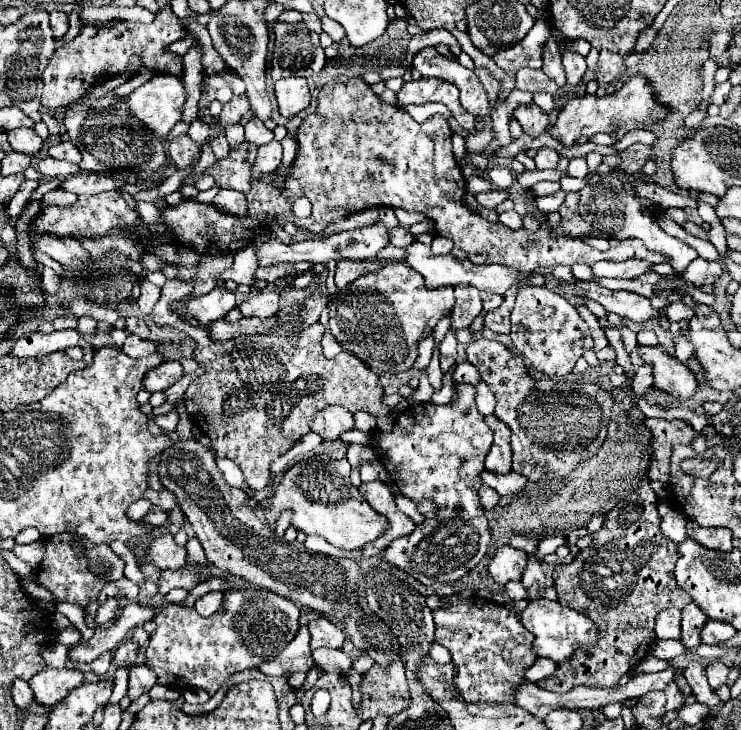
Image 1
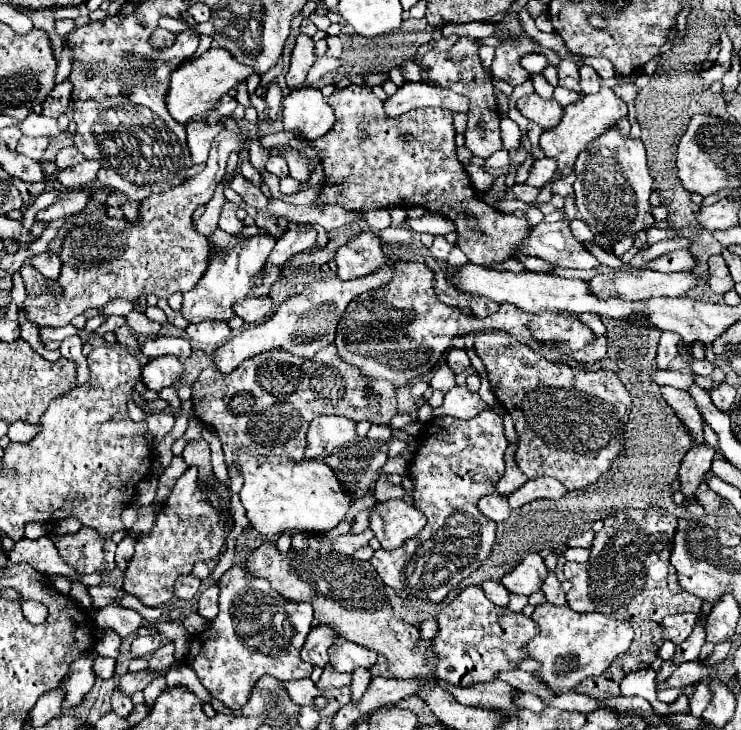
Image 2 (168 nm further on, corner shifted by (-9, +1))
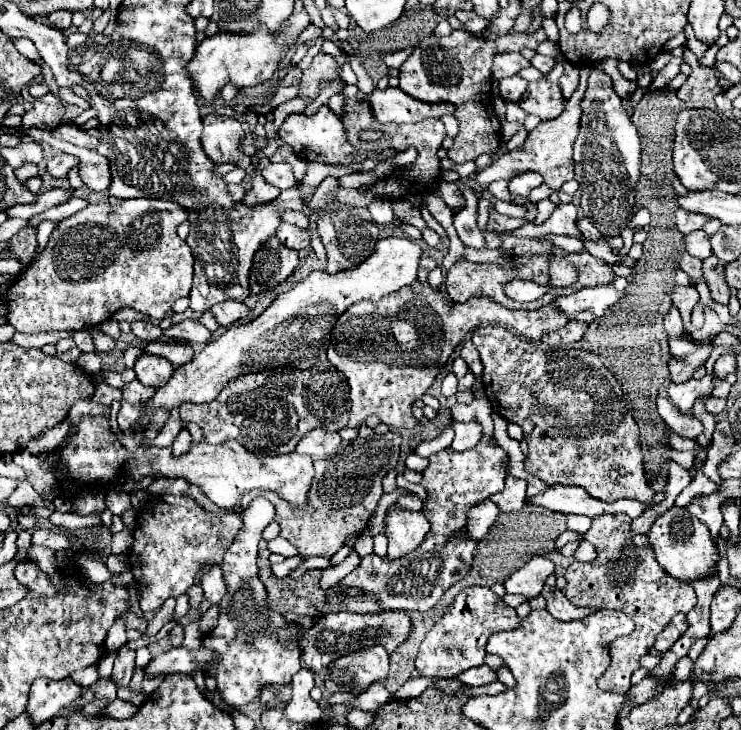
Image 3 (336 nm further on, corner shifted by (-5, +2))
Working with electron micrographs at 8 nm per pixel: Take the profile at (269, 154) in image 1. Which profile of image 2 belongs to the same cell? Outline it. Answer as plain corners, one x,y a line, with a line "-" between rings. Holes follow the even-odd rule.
270,156
266,162
266,170
270,174
276,174
278,178
288,176
288,166
286,166
286,160
282,156

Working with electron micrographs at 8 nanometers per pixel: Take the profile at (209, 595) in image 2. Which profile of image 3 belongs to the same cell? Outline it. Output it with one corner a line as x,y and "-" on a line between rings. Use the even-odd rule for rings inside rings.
214,565
210,571
206,571
202,575
202,589
204,589
204,595
206,599
216,605
222,601
222,597
226,595
226,581
224,581
224,575
222,575
222,569
218,565

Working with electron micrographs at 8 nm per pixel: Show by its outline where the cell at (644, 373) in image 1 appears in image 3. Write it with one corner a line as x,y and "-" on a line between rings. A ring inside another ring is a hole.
670,307
668,315
664,317
664,329
666,329
666,333
670,333
670,335
676,335
676,337
682,335
682,331
684,331
684,327
682,327
682,317
680,317
680,311
678,311
676,307

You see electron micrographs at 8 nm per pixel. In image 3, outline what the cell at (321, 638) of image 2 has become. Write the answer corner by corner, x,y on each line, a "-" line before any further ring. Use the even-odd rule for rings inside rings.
340,611
318,619
312,629
304,631
304,637
300,639
300,649
306,667
314,673
320,673
322,669
328,667
328,663
336,661
336,657
350,655
366,647
384,645
388,649
388,655
392,655
392,651
396,651
396,647
408,639
410,629
412,621
406,611
380,611
364,615
352,611

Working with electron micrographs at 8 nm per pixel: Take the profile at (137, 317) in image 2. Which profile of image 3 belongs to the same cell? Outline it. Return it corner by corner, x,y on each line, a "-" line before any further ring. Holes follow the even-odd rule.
134,321
131,323
131,331
142,341
158,341
162,337
162,329
152,325
152,323
144,323
144,321

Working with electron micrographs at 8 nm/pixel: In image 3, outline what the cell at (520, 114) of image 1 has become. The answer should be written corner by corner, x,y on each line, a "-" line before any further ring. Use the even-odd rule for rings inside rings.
542,77
536,83
530,83
524,97
518,101
518,105
526,113
538,115
542,121
556,119
564,111
564,97
560,93
560,87
550,83
546,77

